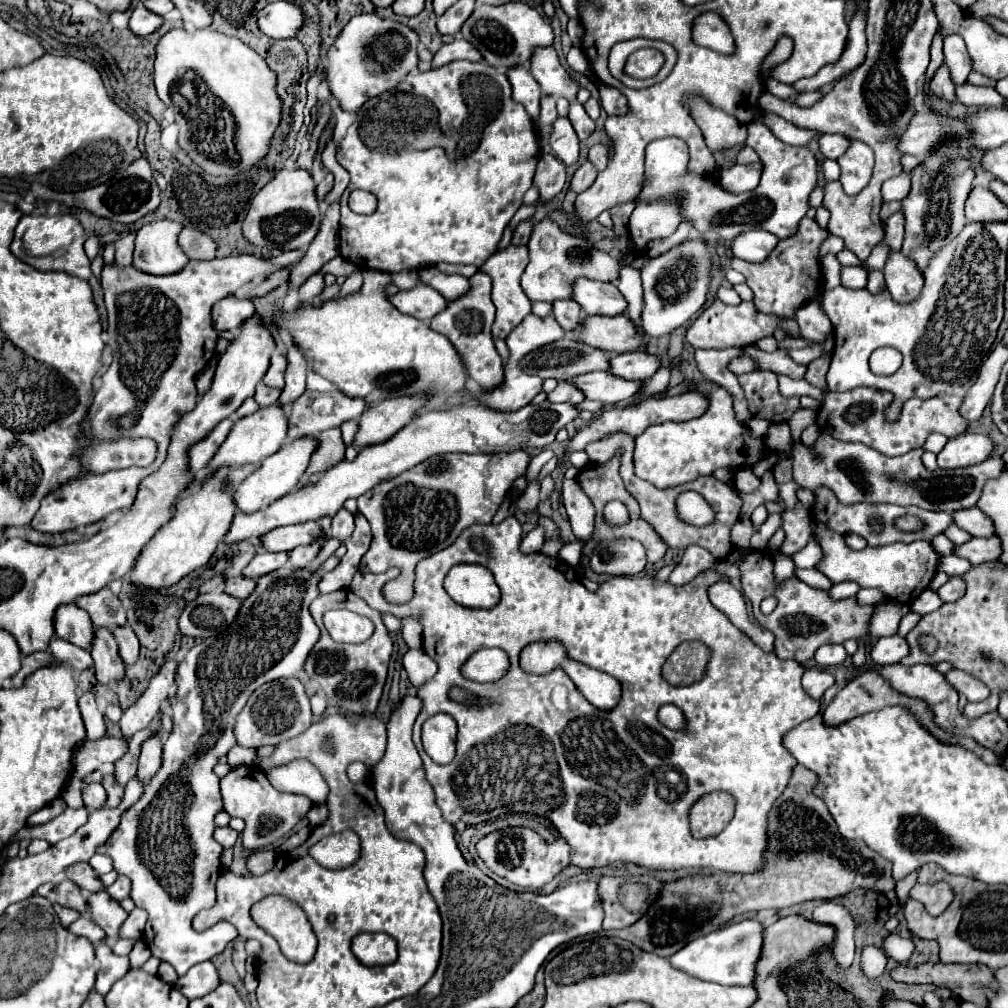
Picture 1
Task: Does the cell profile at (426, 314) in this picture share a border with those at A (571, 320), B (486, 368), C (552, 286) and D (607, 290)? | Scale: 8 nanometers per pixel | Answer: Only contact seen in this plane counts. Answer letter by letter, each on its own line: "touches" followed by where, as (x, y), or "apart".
A: apart
B: touches (438, 314)
C: apart
D: apart

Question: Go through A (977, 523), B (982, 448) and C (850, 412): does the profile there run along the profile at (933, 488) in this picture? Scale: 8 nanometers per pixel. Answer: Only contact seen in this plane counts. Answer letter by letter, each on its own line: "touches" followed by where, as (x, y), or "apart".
A: touches (963, 509)
B: touches (964, 466)
C: touches (869, 446)

